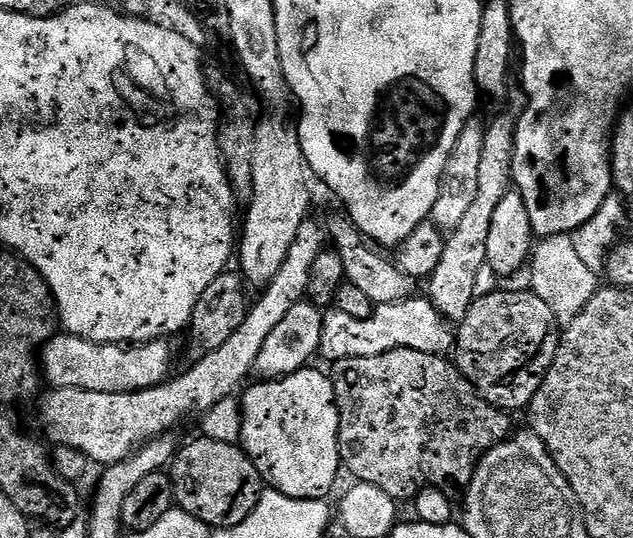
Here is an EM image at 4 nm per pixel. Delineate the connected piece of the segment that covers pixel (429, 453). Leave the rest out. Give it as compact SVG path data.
M398 347L389 353L377 353L377 357L353 357L352 359L340 359L334 364L335 372L330 372L329 378L335 386L335 404L339 410L339 457L344 468L347 467L356 476L358 482L377 485L385 489L396 501L414 500L426 487L437 487L440 489L452 489L451 487L466 488L475 476L476 465L483 460L483 454L496 443L502 443L504 439L512 434L512 416L504 413L500 408L485 398L481 392L460 373L450 358L443 355L430 355L421 353L417 349Z

